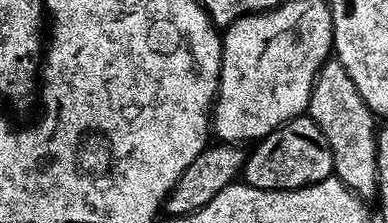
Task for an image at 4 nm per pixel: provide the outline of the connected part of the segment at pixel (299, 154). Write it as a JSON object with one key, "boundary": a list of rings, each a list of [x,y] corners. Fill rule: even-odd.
{"boundary":[[[307,116],[292,118],[285,126],[255,143],[256,151],[244,160],[242,181],[247,186],[263,190],[297,190],[303,186],[317,186],[322,180],[333,177],[332,153],[326,136],[318,124]]]}

